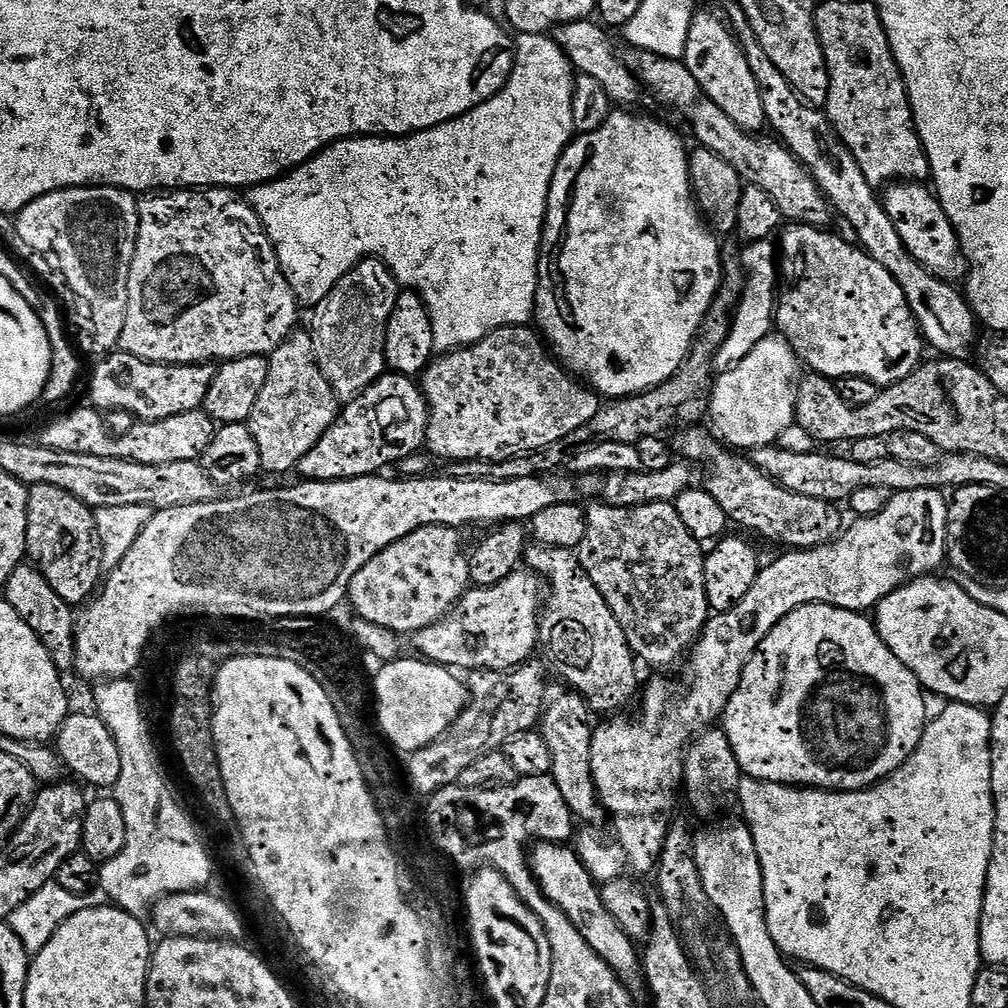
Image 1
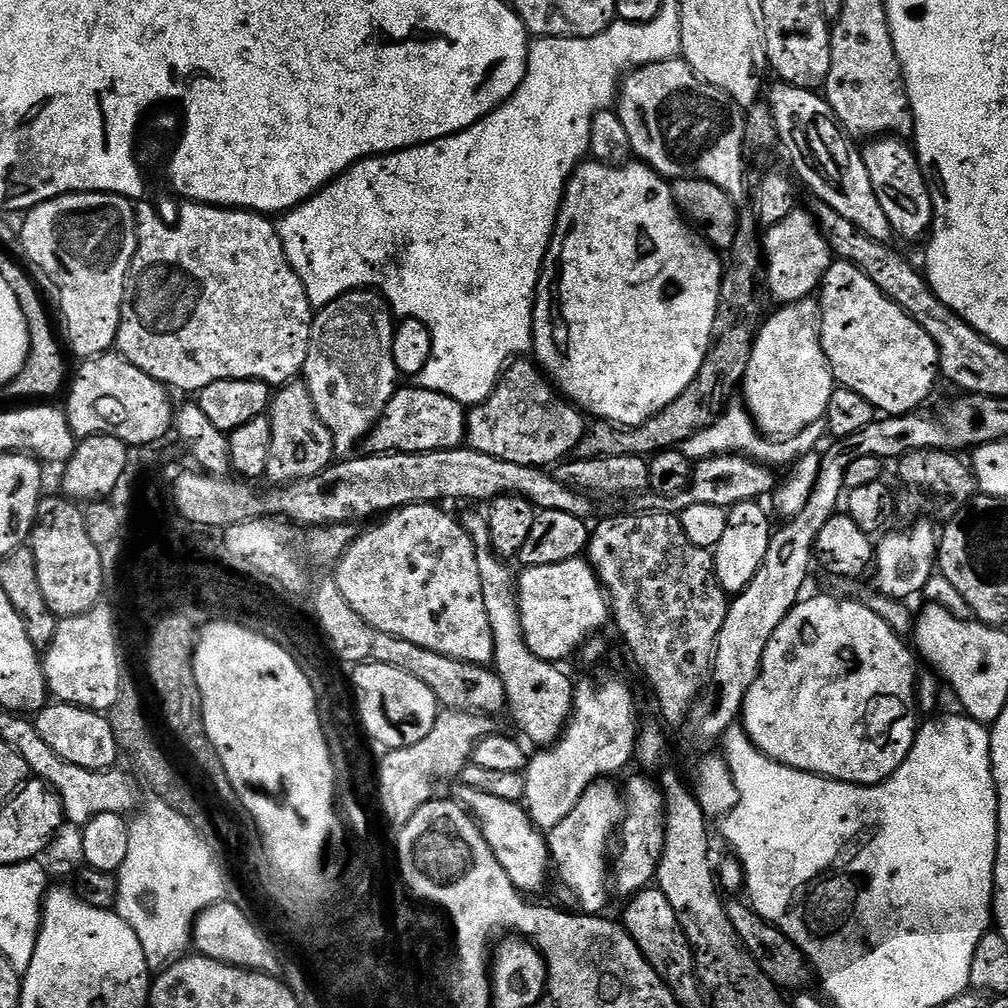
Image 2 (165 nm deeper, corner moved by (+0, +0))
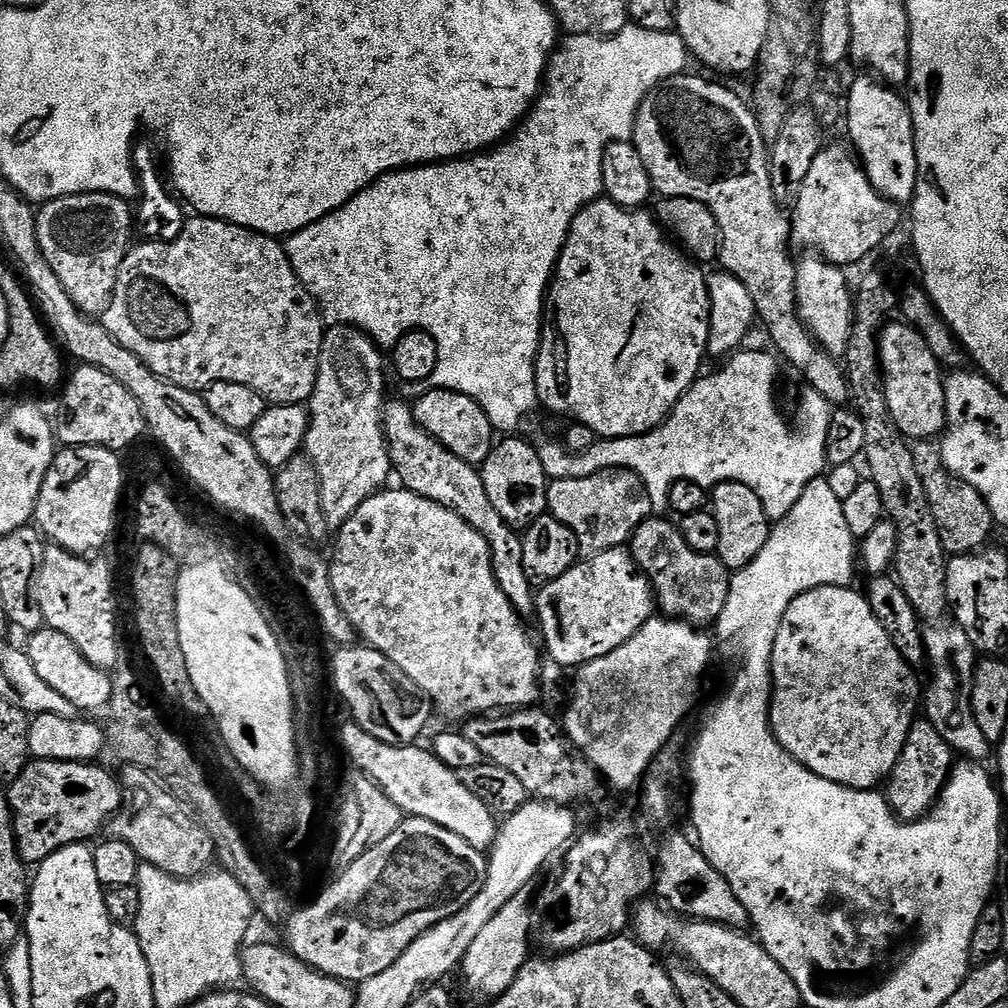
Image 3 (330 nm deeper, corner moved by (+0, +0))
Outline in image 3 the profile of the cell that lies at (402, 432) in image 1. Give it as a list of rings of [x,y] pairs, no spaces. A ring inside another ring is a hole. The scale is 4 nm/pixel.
[[[433,386],[420,401],[415,401],[414,411],[416,422],[438,442],[442,442],[442,446],[446,446],[450,454],[458,454],[458,458],[462,458],[462,462],[467,464],[479,466],[486,462],[492,452],[494,429],[490,418],[486,418],[486,410],[482,410],[482,406],[474,402],[472,396]]]

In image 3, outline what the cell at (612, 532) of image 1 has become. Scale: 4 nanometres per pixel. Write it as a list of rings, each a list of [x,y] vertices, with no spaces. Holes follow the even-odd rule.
[[[649,518],[634,530],[630,541],[630,551],[634,562],[639,566],[644,577],[652,584],[652,591],[656,597],[659,611],[665,617],[674,620],[684,620],[688,624],[697,626],[712,626],[719,620],[722,610],[726,610],[726,602],[730,594],[732,577],[727,566],[721,562],[719,556],[710,552],[699,552],[682,538],[679,523],[672,524],[668,518]]]

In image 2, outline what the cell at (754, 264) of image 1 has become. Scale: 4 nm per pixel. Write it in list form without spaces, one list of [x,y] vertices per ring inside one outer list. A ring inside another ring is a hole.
[[[807,210],[786,214],[786,218],[778,222],[778,226],[769,228],[763,233],[762,243],[764,246],[762,259],[766,265],[766,292],[771,299],[773,296],[777,300],[775,303],[780,306],[809,299],[819,289],[826,270],[832,265],[834,259],[832,251],[828,249],[826,238],[820,233],[820,227],[816,225],[815,218]]]

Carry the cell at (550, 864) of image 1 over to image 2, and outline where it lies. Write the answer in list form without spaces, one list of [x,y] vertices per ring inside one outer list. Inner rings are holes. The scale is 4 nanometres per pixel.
[[[461,785],[457,789],[454,793],[455,799],[471,812],[490,850],[494,850],[494,858],[498,858],[502,870],[506,870],[506,878],[514,882],[519,892],[532,894],[531,892],[538,891],[547,882],[548,872],[550,876],[552,856],[548,852],[545,833],[528,817],[527,807],[523,803],[516,804],[491,797],[490,794],[483,794],[472,787]]]

